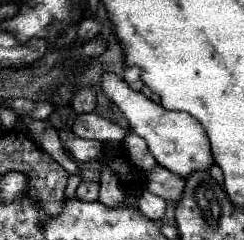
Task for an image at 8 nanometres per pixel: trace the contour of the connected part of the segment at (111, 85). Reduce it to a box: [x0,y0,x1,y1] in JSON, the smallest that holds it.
[101,72,213,176]

